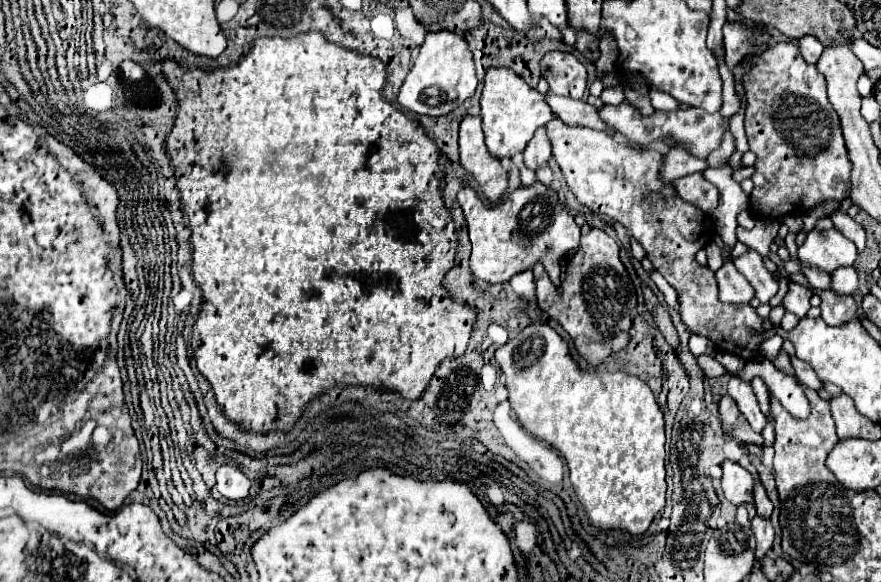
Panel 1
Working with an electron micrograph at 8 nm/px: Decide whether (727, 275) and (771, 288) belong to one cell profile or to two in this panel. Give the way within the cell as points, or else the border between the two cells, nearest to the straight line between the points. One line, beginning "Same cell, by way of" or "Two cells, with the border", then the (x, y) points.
Two cells, with the border (733, 261), (734, 266), (736, 266), (736, 268), (738, 269), (738, 272), (741, 272), (748, 279), (748, 282), (752, 285), (755, 297)

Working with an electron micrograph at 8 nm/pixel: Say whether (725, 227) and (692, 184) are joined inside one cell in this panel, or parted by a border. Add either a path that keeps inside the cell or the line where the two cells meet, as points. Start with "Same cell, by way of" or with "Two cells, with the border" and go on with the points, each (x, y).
Two cells, with the border (703, 172), (703, 175), (712, 184), (715, 184), (719, 190), (719, 204), (712, 216)

